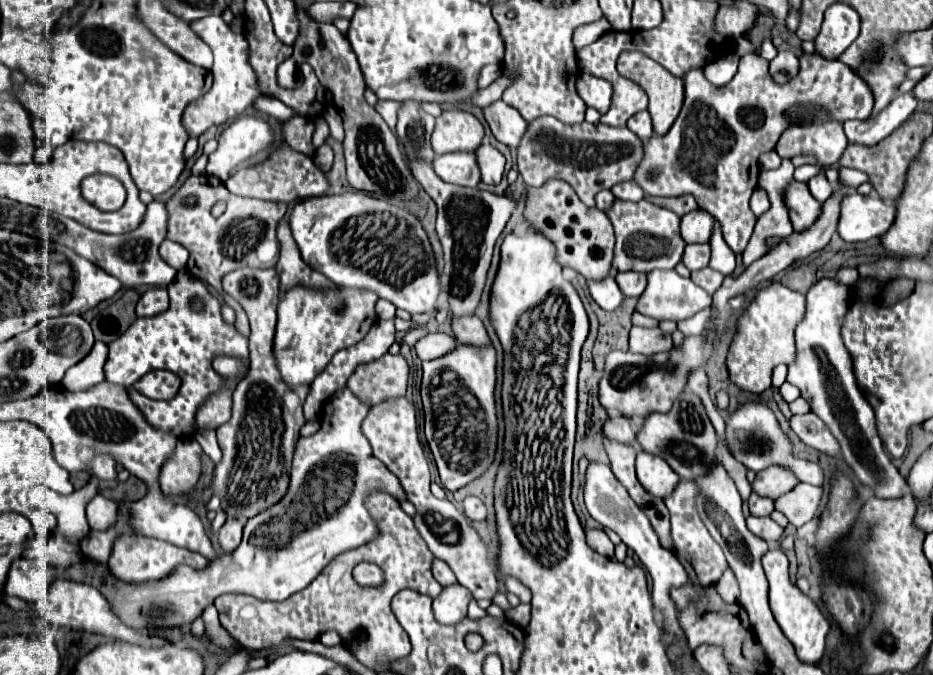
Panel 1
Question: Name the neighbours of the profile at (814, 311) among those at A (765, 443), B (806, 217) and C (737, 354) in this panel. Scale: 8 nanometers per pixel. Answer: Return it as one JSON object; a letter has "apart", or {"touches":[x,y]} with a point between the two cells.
{"A":"apart","B":"apart","C":{"touches":[795,328]}}

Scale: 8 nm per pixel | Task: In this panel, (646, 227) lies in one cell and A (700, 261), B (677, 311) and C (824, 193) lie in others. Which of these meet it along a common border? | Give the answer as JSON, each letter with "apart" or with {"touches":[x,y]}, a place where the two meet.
{"A":{"touches":[683,252]},"B":{"touches":[660,269]},"C":"apart"}

